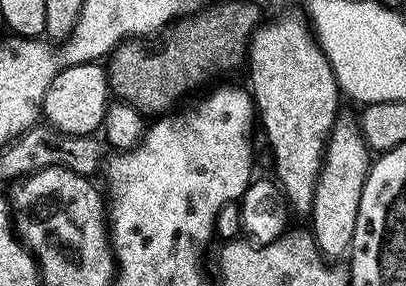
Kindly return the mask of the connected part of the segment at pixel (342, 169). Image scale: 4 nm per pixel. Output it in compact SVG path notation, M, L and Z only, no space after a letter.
M338 116L329 132L329 141L325 144L325 159L317 177L311 210L313 239L326 258L341 259L337 257L344 253L346 256L352 250L359 199L363 195L370 164L371 150L361 135L358 122L353 117Z

